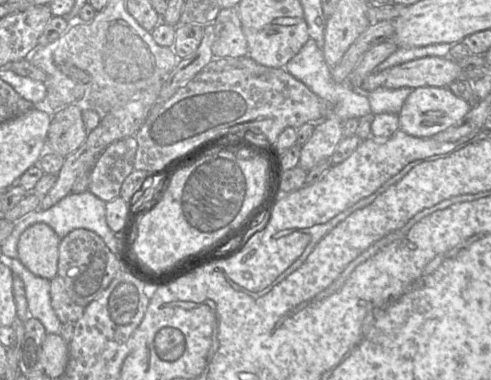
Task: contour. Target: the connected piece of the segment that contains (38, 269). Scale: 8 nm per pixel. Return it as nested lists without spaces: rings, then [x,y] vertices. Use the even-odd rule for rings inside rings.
[[[46,223],[26,228],[17,243],[19,261],[34,275],[51,280],[58,273],[61,239]]]

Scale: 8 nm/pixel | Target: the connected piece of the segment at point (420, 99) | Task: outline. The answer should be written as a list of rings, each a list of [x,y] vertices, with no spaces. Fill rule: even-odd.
[[[419,87],[411,91],[398,114],[399,131],[414,137],[432,137],[458,123],[471,107],[448,87]]]

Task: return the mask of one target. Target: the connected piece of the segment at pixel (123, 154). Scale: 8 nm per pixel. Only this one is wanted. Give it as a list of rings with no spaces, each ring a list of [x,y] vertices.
[[[126,137],[109,145],[90,170],[88,190],[104,202],[119,197],[122,183],[134,170],[136,150],[135,137]]]

